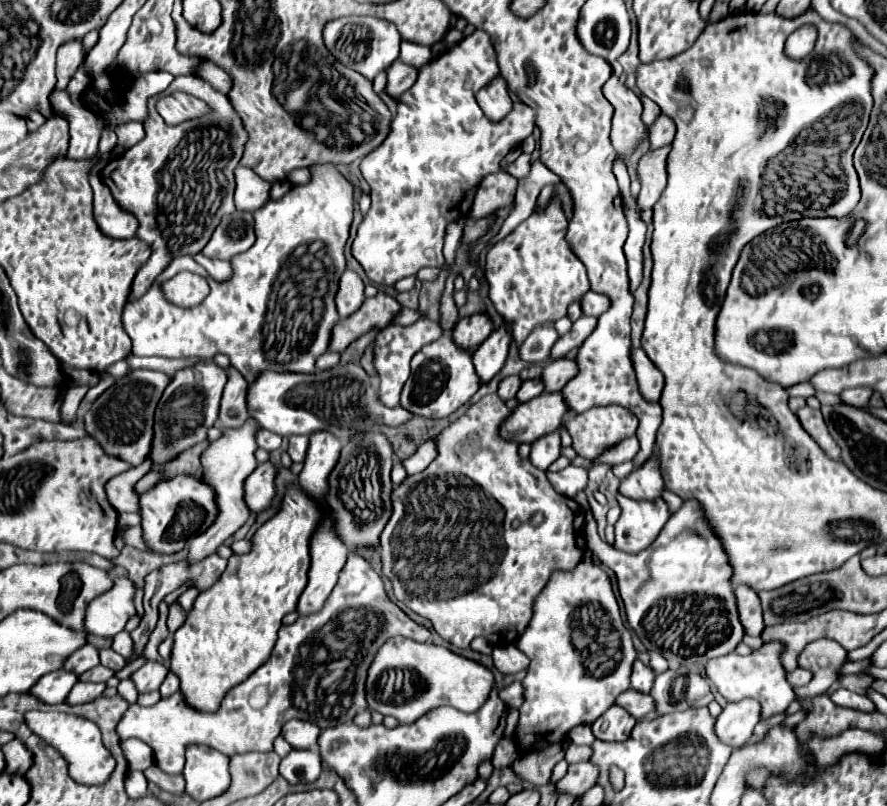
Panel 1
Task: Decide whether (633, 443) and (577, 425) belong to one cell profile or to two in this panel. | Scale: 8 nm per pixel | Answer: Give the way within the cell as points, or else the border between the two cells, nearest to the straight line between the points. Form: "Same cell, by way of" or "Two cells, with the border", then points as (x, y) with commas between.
Two cells, with the border (590, 463), (599, 454), (602, 454), (603, 450), (619, 443), (623, 438), (635, 436)

